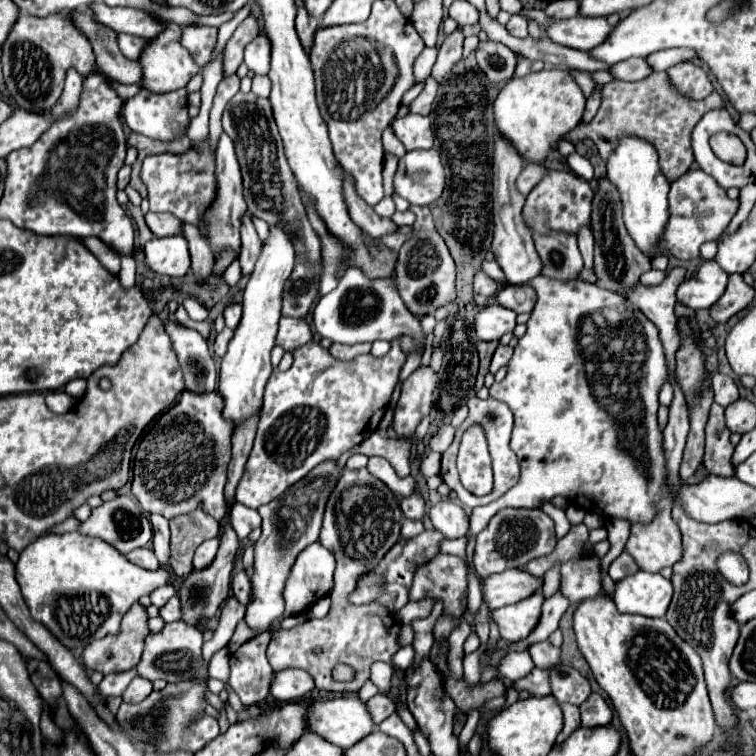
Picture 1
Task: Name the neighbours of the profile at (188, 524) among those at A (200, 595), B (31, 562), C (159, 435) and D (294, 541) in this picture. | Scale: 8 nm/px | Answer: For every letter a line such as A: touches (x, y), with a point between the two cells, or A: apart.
A: touches (187, 575)
B: touches (172, 573)
C: touches (196, 510)
D: apart

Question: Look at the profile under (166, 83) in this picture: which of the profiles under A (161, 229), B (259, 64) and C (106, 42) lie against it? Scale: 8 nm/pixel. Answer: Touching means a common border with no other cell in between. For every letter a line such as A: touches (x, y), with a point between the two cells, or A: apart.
A: apart
B: apart
C: touches (142, 70)

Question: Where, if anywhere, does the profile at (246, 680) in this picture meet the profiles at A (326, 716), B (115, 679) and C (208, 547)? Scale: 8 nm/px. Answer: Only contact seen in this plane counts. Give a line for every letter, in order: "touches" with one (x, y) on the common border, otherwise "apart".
A: apart
B: apart
C: apart

